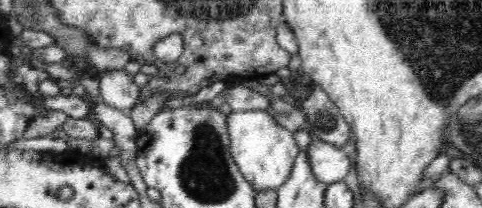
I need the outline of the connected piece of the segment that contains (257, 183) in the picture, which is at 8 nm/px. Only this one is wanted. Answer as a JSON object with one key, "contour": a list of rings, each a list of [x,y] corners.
{"contour":[[[248,110],[230,112],[227,115],[230,140],[230,153],[244,173],[248,182],[254,186],[255,192],[276,190],[290,177],[298,146],[293,133],[276,122],[275,117],[266,110]]]}

